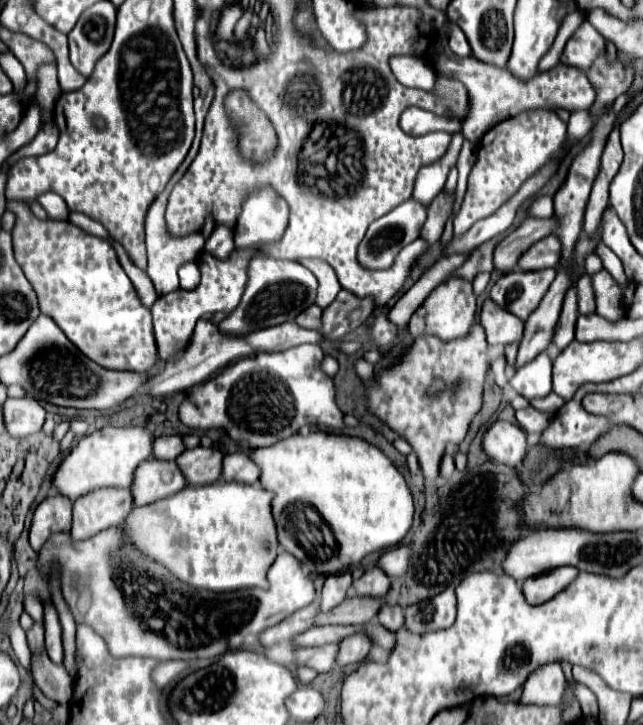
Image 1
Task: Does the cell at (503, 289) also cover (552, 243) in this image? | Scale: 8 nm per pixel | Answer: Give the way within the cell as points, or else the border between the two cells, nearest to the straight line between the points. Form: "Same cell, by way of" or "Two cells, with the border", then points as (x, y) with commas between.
Two cells, with the border (518, 270), (538, 271), (546, 268), (557, 269)

